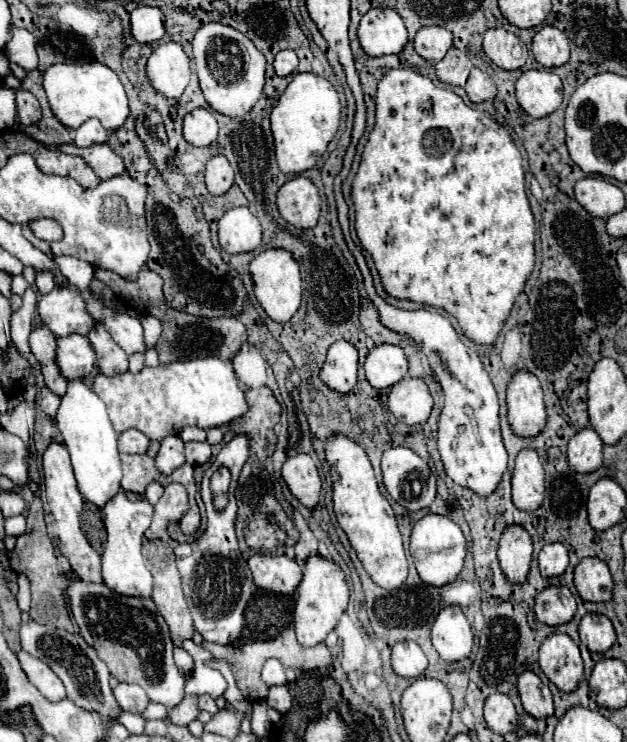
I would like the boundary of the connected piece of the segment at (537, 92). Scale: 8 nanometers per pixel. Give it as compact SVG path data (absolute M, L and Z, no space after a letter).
M546 69L526 71L516 81L516 99L530 117L548 117L562 103L562 81Z

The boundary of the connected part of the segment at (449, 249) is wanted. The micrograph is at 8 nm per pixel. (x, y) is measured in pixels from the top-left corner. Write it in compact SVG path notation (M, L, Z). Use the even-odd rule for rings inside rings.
M392 69L384 75L378 83L376 93L376 127L368 137L368 143L362 153L362 161L358 173L352 183L352 201L356 209L356 233L362 247L372 255L376 269L382 277L382 285L388 295L396 299L410 299L416 303L426 303L430 307L438 307L448 311L452 317L458 319L466 337L474 343L490 345L498 337L506 317L512 311L514 299L524 289L528 275L534 269L534 215L528 205L526 189L524 189L524 169L522 169L522 155L514 145L510 133L492 119L486 111L470 109L464 101L442 87L436 87L428 77L412 69Z

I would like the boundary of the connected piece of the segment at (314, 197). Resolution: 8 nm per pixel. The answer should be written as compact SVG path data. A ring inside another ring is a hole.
M304 175L284 183L278 191L278 211L296 229L312 229L320 217L318 187Z

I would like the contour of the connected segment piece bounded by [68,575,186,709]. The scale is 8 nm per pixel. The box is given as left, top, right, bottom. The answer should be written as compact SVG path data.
M72 575L68 597L80 635L90 647L96 649L98 657L108 665L110 673L118 681L140 685L152 703L162 703L168 709L182 703L186 677L176 669L168 623L158 613L152 599L126 597L106 585L84 583L76 575Z

